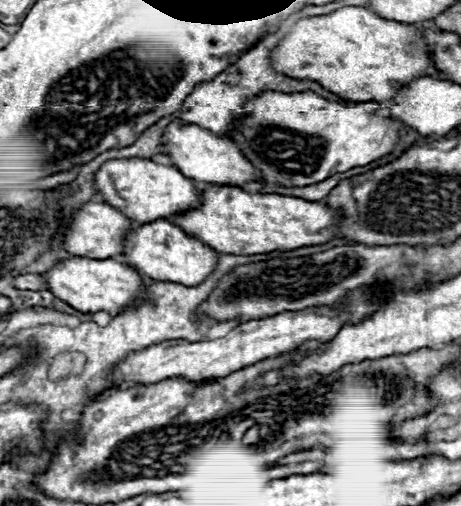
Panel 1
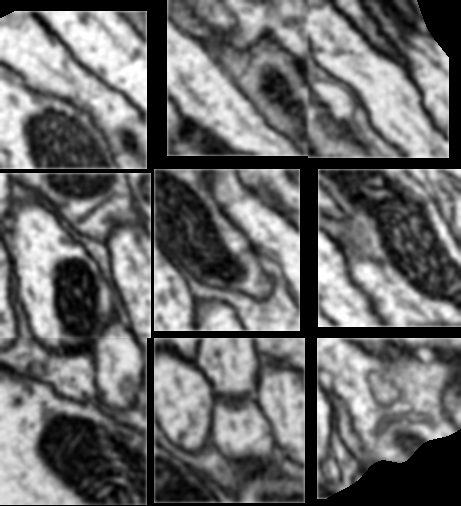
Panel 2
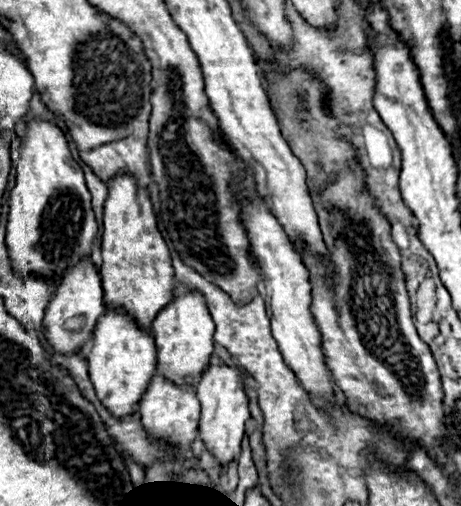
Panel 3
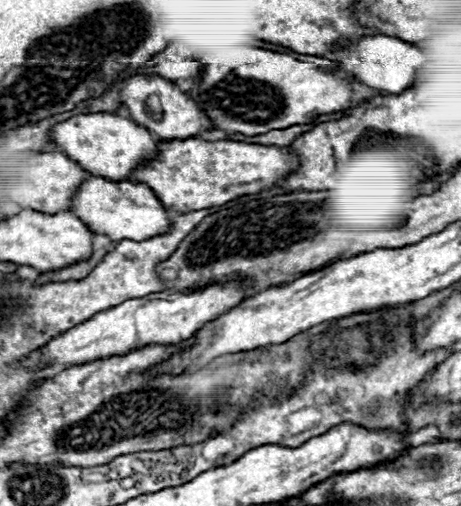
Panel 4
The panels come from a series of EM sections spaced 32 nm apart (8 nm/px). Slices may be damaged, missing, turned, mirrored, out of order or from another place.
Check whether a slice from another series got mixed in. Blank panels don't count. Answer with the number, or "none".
none

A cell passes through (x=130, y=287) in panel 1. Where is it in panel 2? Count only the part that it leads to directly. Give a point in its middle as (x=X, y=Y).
(x=283, y=396)

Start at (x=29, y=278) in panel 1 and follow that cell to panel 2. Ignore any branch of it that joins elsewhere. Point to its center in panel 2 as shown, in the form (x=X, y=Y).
(x=331, y=470)

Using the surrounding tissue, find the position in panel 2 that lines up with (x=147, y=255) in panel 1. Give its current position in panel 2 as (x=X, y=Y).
(x=235, y=365)

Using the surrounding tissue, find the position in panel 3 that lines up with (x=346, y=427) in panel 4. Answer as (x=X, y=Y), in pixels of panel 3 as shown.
(x=379, y=103)

